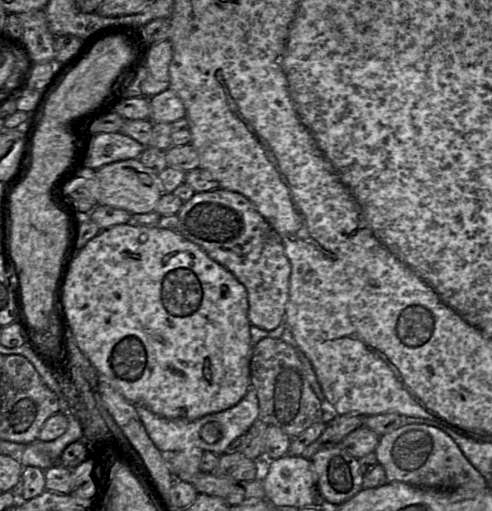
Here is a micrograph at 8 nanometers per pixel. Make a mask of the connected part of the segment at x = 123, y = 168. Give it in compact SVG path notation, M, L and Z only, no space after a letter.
M128 159L107 164L96 170L99 186L99 205L107 205L129 212L146 214L154 208L163 194L157 174L144 166L139 159Z

